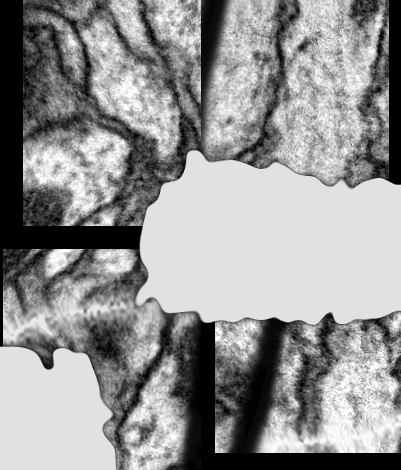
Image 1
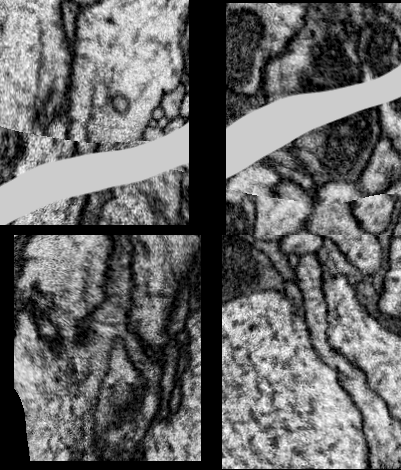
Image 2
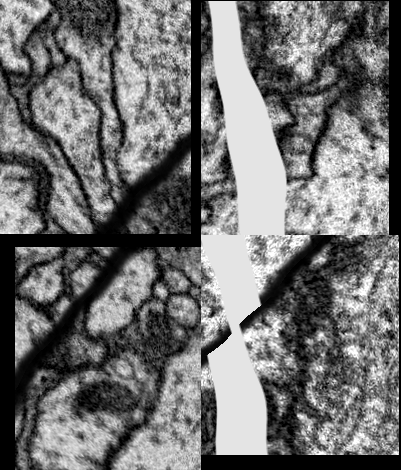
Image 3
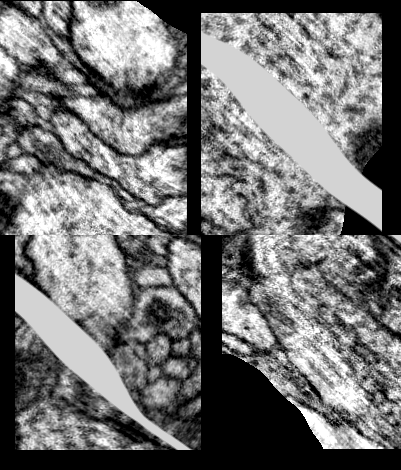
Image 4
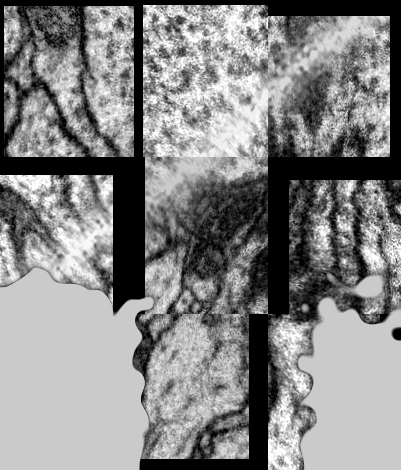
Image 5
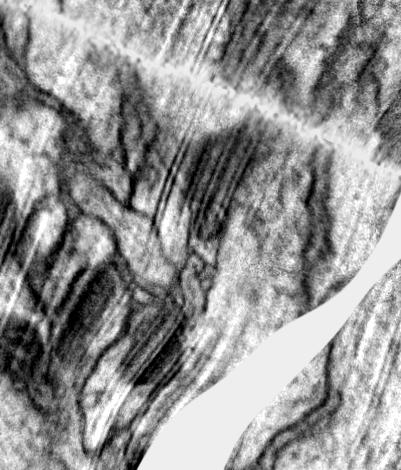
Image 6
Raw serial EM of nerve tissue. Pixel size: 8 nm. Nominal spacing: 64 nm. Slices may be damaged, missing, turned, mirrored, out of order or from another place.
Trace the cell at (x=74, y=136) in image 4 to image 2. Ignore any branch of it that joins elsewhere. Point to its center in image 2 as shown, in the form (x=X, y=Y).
(x=388, y=359)

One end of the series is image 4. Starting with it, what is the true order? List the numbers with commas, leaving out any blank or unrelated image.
4, 3, 5, 2, 6, 1

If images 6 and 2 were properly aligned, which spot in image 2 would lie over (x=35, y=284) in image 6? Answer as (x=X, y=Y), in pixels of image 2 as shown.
(x=399, y=165)

